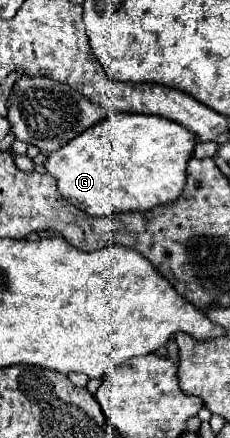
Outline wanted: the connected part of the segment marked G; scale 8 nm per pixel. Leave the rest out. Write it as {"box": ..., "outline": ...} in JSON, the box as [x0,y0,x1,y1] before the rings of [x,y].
{"box":[44,113,194,217],"outline":[[[110,113],[98,125],[74,137],[68,145],[50,153],[44,167],[58,181],[58,191],[80,211],[92,217],[108,217],[114,213],[148,211],[156,205],[176,201],[186,187],[186,167],[194,155],[194,133],[182,129],[176,121],[154,115]]]}

